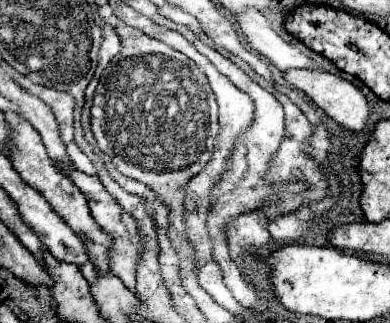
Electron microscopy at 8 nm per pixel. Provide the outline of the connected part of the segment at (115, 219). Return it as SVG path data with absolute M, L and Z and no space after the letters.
M71 171L73 173L73 181L75 185L83 191L83 195L89 201L89 209L91 215L95 215L95 221L113 237L113 249L111 249L111 273L117 275L127 289L131 289L131 293L137 295L137 267L141 263L141 255L143 255L143 235L139 231L139 223L135 221L133 215L125 213L119 203L115 203L115 199L105 191L105 187L99 183L99 177L91 177L85 175L81 171Z

